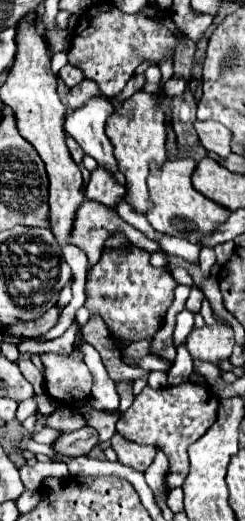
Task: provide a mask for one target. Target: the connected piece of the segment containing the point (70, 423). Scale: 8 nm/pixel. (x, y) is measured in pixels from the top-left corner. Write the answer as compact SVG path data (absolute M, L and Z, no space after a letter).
M60 408L52 413L46 427L62 432L71 432L87 425L86 419L78 412L69 408Z

